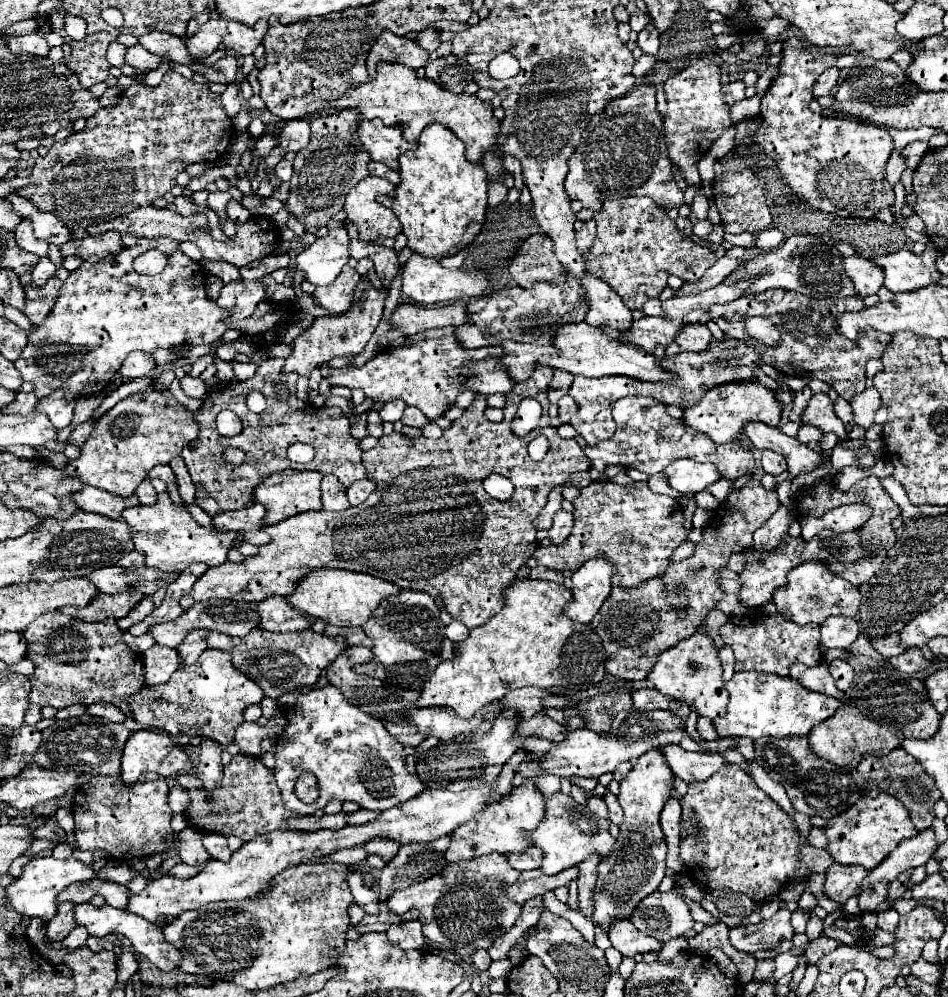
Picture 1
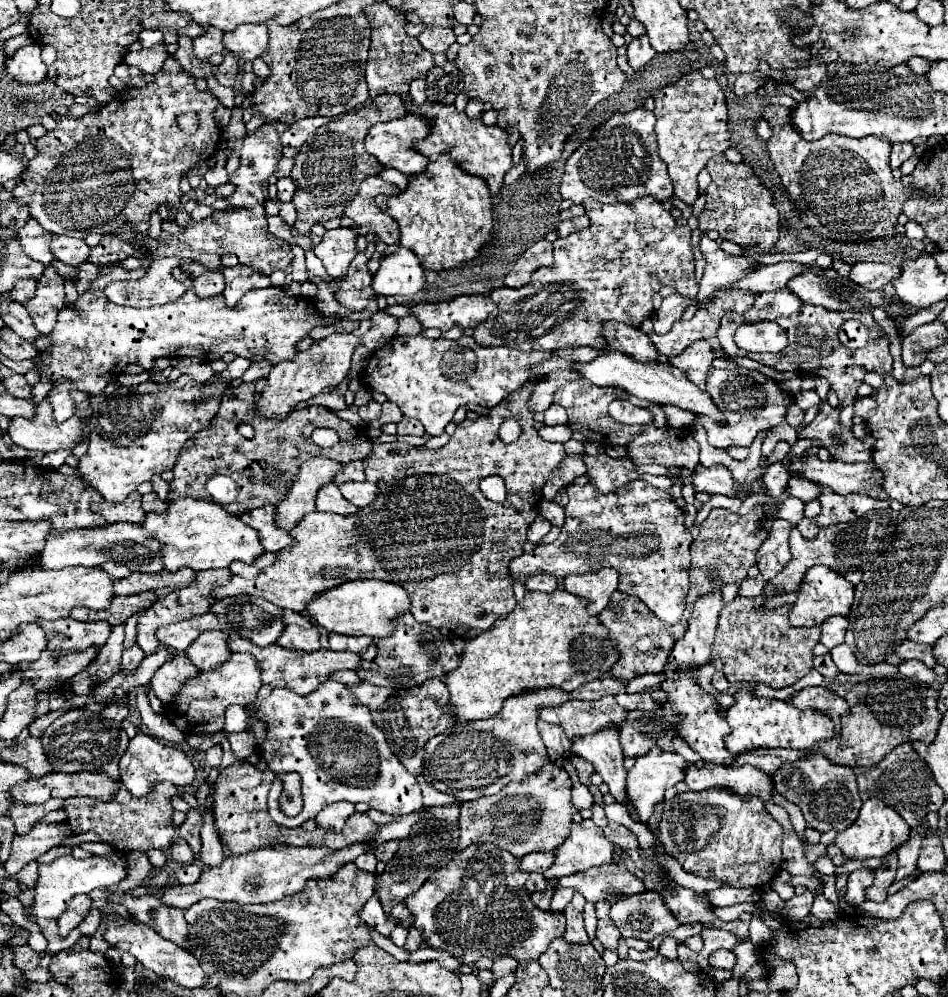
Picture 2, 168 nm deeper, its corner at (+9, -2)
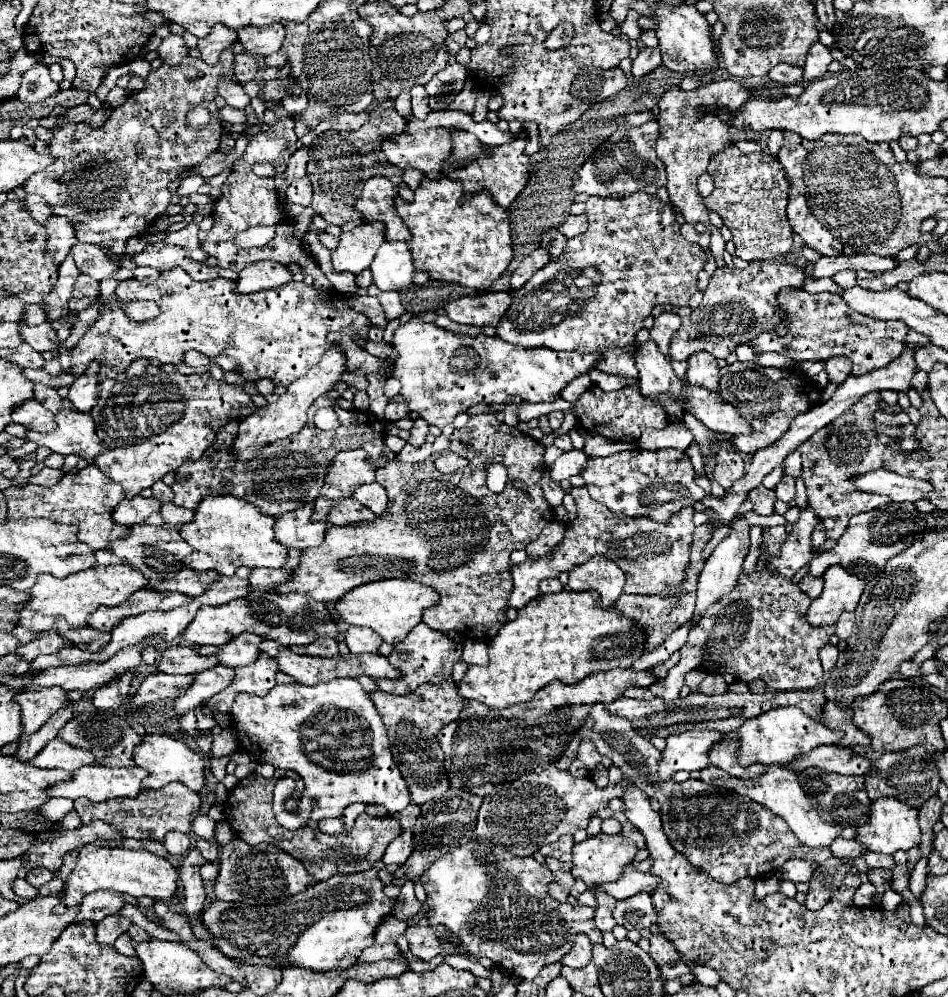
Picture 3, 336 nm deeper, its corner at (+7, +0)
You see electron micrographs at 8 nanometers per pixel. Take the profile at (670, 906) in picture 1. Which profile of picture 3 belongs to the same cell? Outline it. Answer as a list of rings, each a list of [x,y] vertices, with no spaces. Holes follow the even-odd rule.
[[[642,892],[618,902],[614,908],[614,920],[626,930],[650,928],[650,924],[656,922],[656,910],[652,906],[650,894]]]

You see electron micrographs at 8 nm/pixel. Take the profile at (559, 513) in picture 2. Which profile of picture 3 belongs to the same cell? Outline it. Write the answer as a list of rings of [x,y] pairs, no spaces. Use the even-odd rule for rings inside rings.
[[[546,470],[544,476],[542,476],[542,490],[544,490],[544,496],[546,496],[546,500],[550,502],[552,508],[556,508],[556,506],[562,504],[564,490],[562,490],[562,486],[560,486],[558,482],[554,482],[554,480],[550,478],[550,472],[548,472],[548,470]]]

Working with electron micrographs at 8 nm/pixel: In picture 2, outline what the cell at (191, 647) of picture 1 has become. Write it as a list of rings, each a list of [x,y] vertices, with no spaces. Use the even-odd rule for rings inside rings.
[[[202,632],[184,654],[192,660],[192,664],[196,664],[198,670],[216,668],[230,656],[226,638],[228,632]]]

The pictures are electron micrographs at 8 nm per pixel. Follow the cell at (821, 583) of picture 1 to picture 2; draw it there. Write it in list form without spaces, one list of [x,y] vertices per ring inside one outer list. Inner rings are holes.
[[[814,566],[806,572],[800,588],[798,588],[798,600],[790,608],[790,624],[792,626],[820,626],[828,616],[848,616],[850,606],[854,600],[854,584],[844,580],[838,572],[832,572],[828,566]]]

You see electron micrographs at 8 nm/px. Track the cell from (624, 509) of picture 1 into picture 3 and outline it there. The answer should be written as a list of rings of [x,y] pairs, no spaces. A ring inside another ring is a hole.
[[[570,488],[570,494],[578,506],[578,516],[566,526],[566,536],[550,556],[538,560],[526,560],[512,568],[514,590],[508,598],[508,606],[520,610],[532,598],[538,596],[538,582],[544,578],[570,572],[574,566],[590,560],[592,556],[608,556],[626,572],[626,594],[674,594],[680,590],[684,570],[690,562],[690,546],[694,534],[694,508],[684,508],[670,518],[668,524],[654,522],[650,518],[626,518],[606,510],[600,502],[592,500],[586,488]]]

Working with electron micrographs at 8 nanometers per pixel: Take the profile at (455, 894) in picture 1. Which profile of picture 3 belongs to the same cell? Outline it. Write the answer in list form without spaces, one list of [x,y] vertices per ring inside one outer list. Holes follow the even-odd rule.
[[[472,840],[454,852],[440,856],[420,878],[428,894],[426,904],[430,906],[430,912],[434,912],[434,922],[460,934],[466,944],[466,954],[474,958],[486,956],[498,968],[512,972],[511,977],[522,980],[532,980],[544,966],[560,962],[564,954],[570,952],[576,934],[584,932],[592,942],[602,942],[602,932],[594,926],[594,908],[554,900],[548,892],[548,886],[554,880],[556,878],[546,864],[536,862],[532,856],[518,858],[490,840]]]

